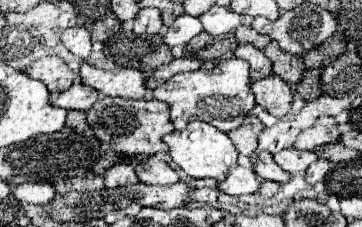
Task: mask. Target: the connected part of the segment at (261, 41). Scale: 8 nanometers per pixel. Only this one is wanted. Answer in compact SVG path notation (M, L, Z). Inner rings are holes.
M242 27L242 29L236 29L234 33L236 33L238 43L250 43L250 45L256 45L258 49L264 49L264 47L272 41L270 37L266 37L266 35L262 35L262 33L254 31L252 27Z

